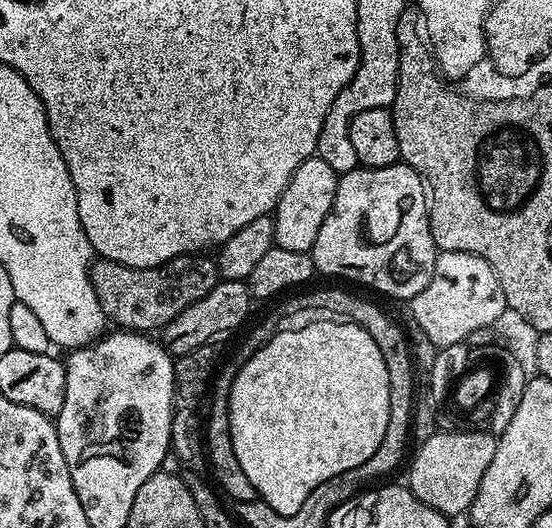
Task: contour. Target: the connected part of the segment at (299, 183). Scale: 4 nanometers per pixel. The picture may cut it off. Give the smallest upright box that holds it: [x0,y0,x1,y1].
[272,157,338,252]

